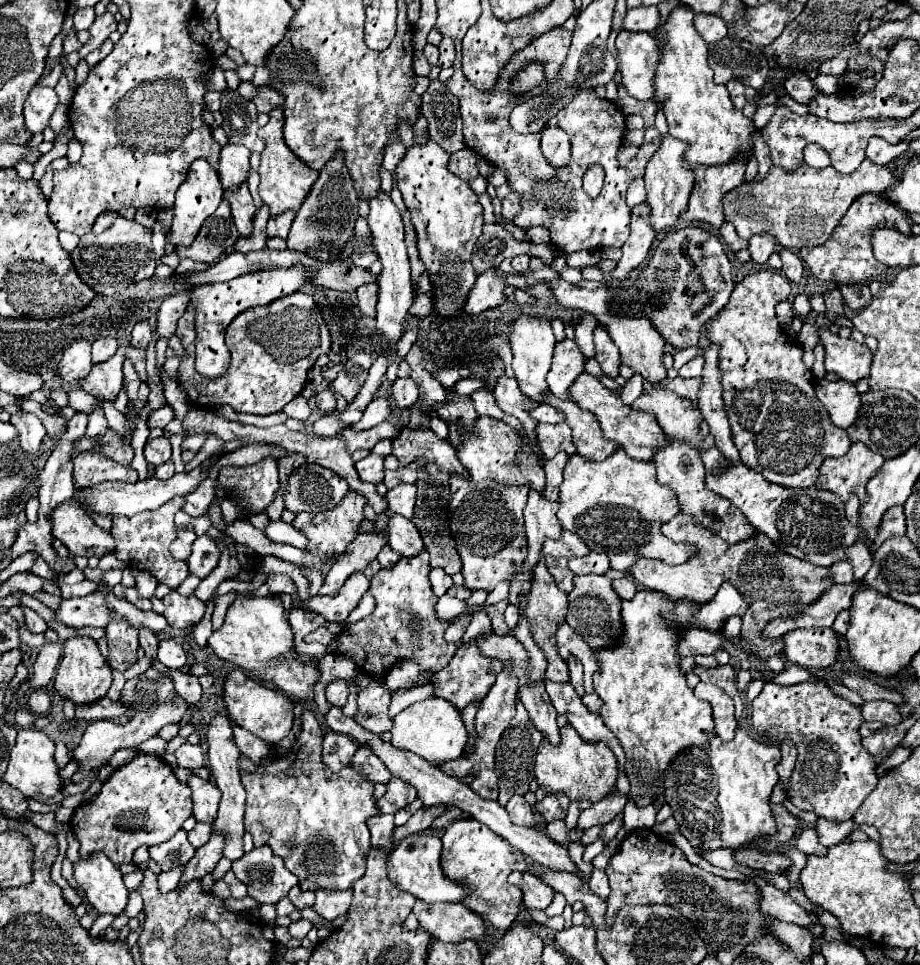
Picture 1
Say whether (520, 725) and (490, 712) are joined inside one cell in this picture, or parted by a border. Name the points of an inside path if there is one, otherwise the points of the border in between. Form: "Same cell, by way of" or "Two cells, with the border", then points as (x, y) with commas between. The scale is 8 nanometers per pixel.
Two cells, with the border (498, 801), (499, 777), (494, 761), (496, 747), (505, 728), (507, 728), (509, 722), (511, 722), (516, 714), (516, 703), (518, 701)

